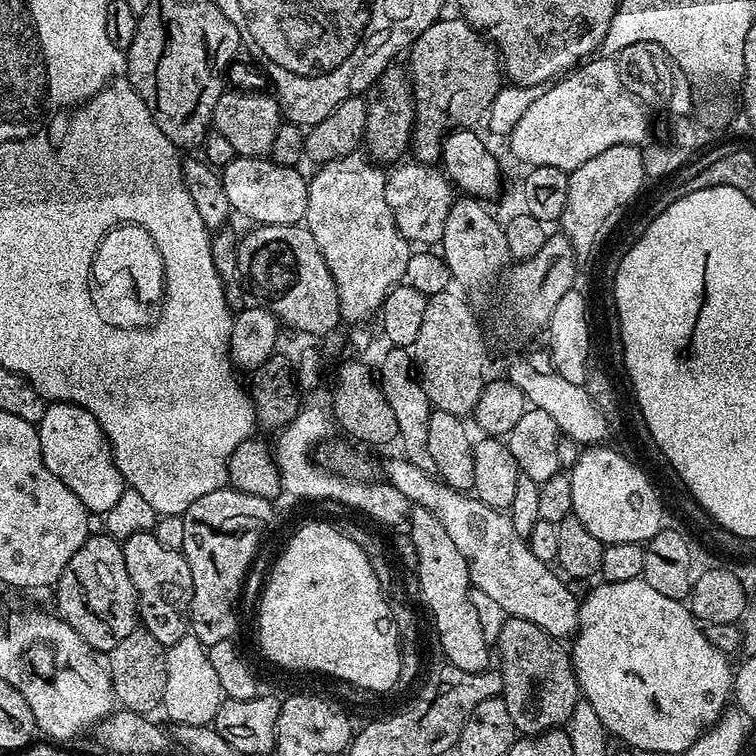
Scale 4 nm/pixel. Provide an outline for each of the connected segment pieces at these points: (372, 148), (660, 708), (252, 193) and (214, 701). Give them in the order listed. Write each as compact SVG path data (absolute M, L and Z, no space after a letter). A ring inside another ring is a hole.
M407 67L387 68L368 89L366 99L366 130L363 147L377 165L395 165L403 157L400 155L409 151L412 129L416 126L416 104L412 100L412 82Z
M642 578L630 582L600 582L588 597L583 597L580 600L580 620L576 624L572 642L573 644L570 644L572 669L580 687L581 697L588 700L590 706L594 708L608 734L613 737L616 735L622 743L629 744L640 752L680 753L689 748L703 732L707 732L729 707L730 697L734 692L734 668L733 665L728 665L729 657L710 642L707 631L702 627L701 621L693 616L692 609L687 603L666 598L666 594L658 594L658 590L653 590Z
M237 156L222 169L226 198L233 213L253 220L253 225L300 224L307 214L308 183L299 167L278 165L263 156Z
M186 635L178 642L174 642L166 652L166 694L162 712L169 716L172 724L186 726L211 725L215 721L221 702L226 699L222 686L218 686L218 678L214 675L214 666L210 666L208 649L194 635Z

